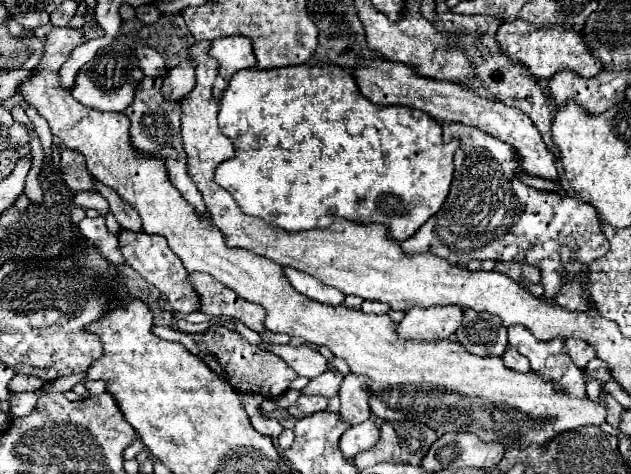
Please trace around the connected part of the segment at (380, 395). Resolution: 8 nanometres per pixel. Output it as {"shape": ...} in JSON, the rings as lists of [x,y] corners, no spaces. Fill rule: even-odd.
{"shape":[[[52,28],[52,32],[46,36],[44,48],[42,48],[42,58],[36,66],[36,74],[32,74],[28,80],[20,82],[18,90],[22,92],[24,100],[38,110],[40,116],[44,116],[52,128],[52,134],[62,140],[62,144],[70,150],[80,152],[86,158],[86,166],[90,174],[100,180],[102,184],[114,188],[128,204],[136,208],[136,212],[142,218],[142,228],[146,234],[160,234],[168,240],[170,250],[182,260],[184,268],[188,272],[208,272],[214,276],[218,282],[224,286],[236,290],[242,298],[250,302],[258,302],[266,310],[264,324],[270,332],[284,332],[288,336],[298,336],[306,344],[312,346],[326,346],[336,358],[342,358],[348,362],[350,370],[354,374],[364,374],[368,376],[368,390],[372,392],[370,396],[370,410],[376,418],[380,420],[416,420],[426,424],[438,434],[446,432],[472,432],[484,442],[498,440],[506,448],[512,444],[544,444],[552,440],[556,434],[574,430],[580,426],[600,426],[606,420],[606,406],[604,402],[594,404],[592,400],[578,400],[572,398],[564,392],[556,392],[552,384],[546,384],[538,374],[528,372],[510,372],[502,358],[496,356],[472,356],[468,354],[462,344],[446,338],[446,340],[408,340],[400,338],[396,334],[396,322],[388,318],[388,314],[364,314],[354,308],[346,306],[326,306],[316,300],[306,298],[304,294],[296,292],[288,278],[282,272],[282,266],[276,262],[256,256],[248,250],[240,248],[228,248],[224,244],[222,234],[218,228],[212,224],[212,220],[196,214],[196,210],[182,200],[182,194],[172,186],[168,178],[166,164],[160,156],[152,154],[142,154],[132,148],[130,142],[130,120],[124,112],[100,112],[88,106],[82,106],[72,98],[72,88],[66,88],[60,84],[60,68],[62,64],[70,58],[72,50],[80,44],[84,44],[84,34],[82,30],[72,30],[72,28]]]}

